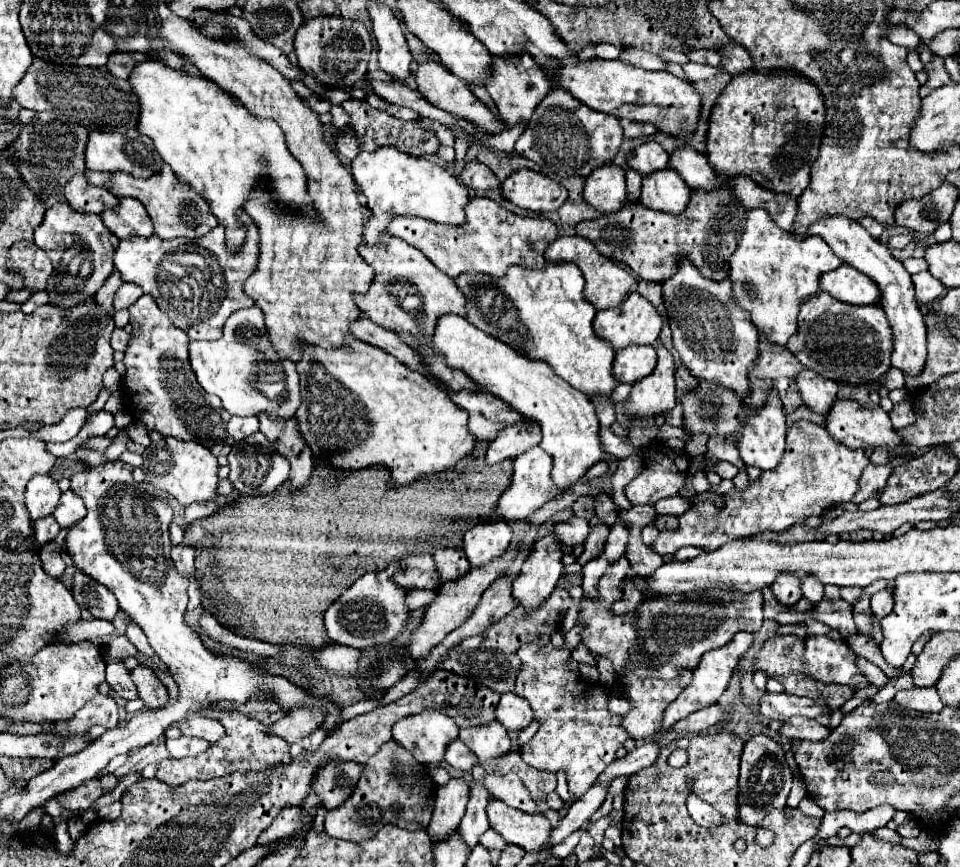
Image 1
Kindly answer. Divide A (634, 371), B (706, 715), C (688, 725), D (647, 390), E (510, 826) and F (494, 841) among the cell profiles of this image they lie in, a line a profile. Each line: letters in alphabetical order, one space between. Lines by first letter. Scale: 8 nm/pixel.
A
B C
D
E
F

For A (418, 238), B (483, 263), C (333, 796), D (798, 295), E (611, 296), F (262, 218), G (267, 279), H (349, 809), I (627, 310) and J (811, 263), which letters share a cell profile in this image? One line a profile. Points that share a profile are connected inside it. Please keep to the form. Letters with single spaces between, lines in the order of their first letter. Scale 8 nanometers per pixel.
A B
C
D J
E
F G
H
I

